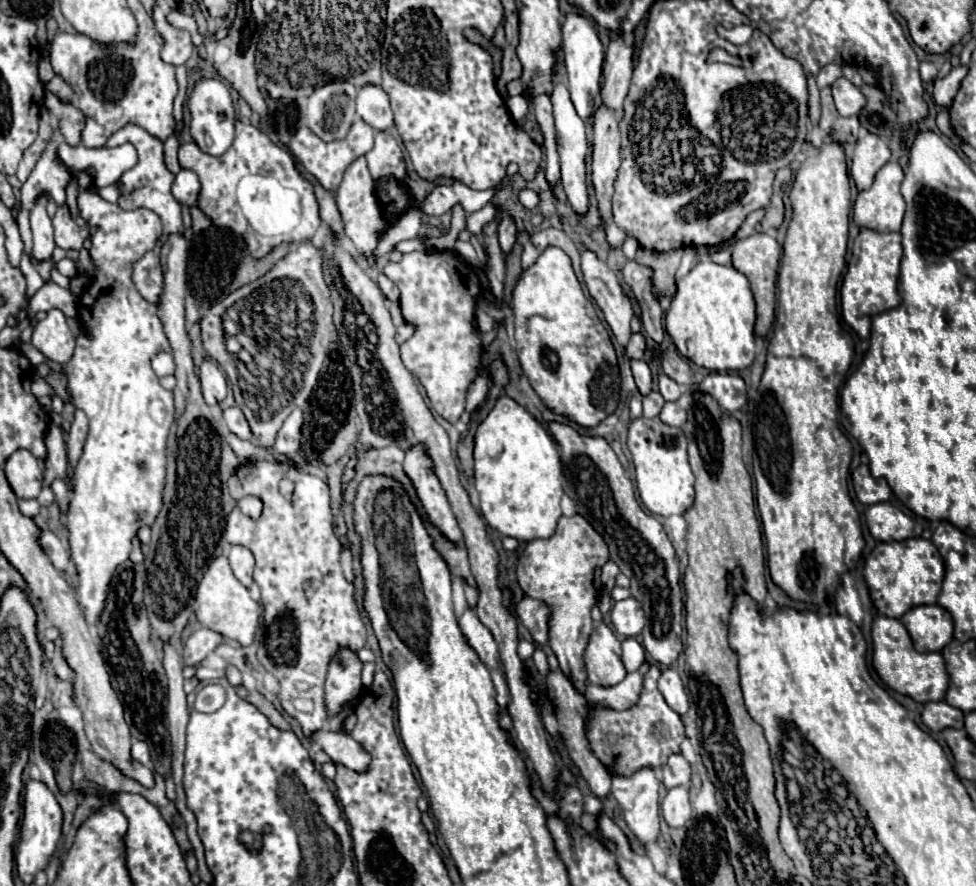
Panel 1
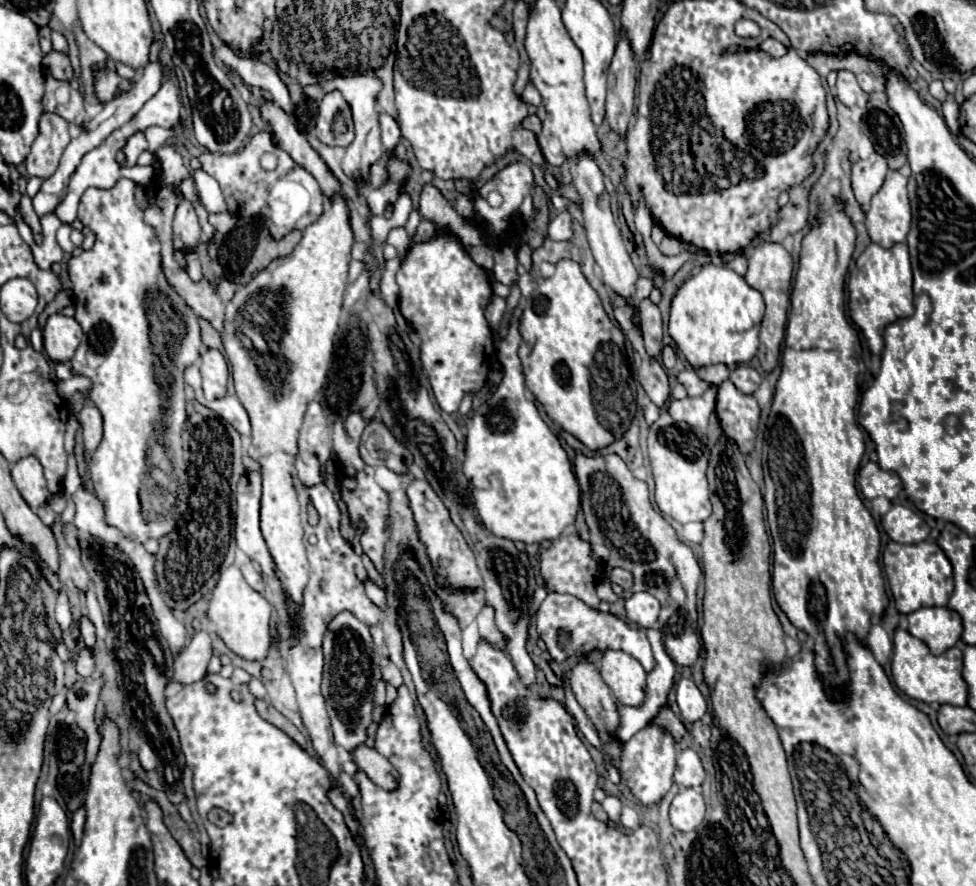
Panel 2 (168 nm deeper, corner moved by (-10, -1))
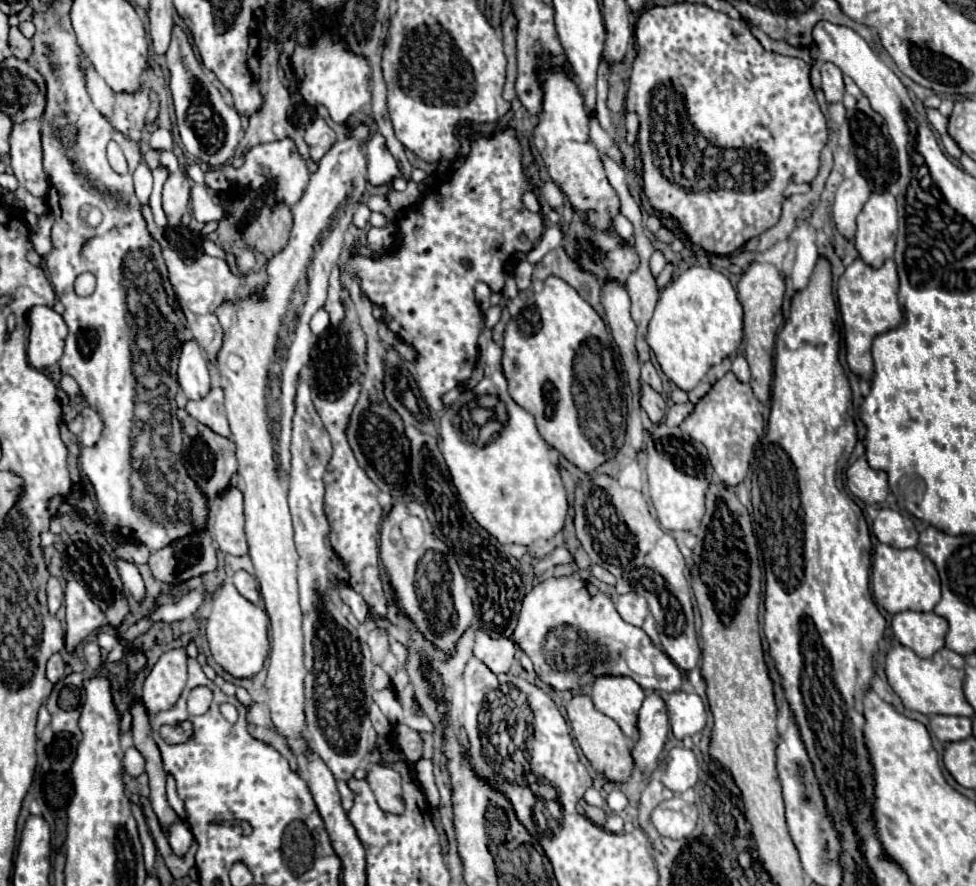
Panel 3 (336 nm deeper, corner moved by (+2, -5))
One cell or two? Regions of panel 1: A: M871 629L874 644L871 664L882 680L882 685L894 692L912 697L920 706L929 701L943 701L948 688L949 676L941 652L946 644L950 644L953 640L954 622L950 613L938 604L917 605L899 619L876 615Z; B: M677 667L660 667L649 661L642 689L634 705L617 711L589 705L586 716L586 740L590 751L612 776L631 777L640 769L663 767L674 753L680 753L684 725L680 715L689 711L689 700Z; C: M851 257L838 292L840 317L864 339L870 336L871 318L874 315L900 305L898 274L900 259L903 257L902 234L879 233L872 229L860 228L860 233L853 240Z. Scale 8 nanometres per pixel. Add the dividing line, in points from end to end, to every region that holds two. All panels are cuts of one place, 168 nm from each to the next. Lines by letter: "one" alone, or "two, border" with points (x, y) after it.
A: two, border (899, 619), (909, 634), (913, 647), (917, 651), (940, 652)
B: two, border (662, 667), (656, 681), (657, 689), (663, 696), (663, 699), (679, 715)
C: one

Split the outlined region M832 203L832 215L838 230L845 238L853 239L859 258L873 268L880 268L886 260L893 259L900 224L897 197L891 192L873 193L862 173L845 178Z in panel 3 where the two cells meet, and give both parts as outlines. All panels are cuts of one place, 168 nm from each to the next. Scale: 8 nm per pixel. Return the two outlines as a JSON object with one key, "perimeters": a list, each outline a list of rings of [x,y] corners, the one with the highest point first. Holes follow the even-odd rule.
{"perimeters":[[[[862,173],[845,178],[832,203],[832,215],[838,230],[845,238],[854,239],[857,216],[871,195],[871,187]]],[[[891,192],[871,193],[862,211],[857,216],[857,230],[853,242],[859,252],[859,258],[873,268],[880,268],[886,260],[893,259],[900,224],[897,212],[897,197]]]]}

